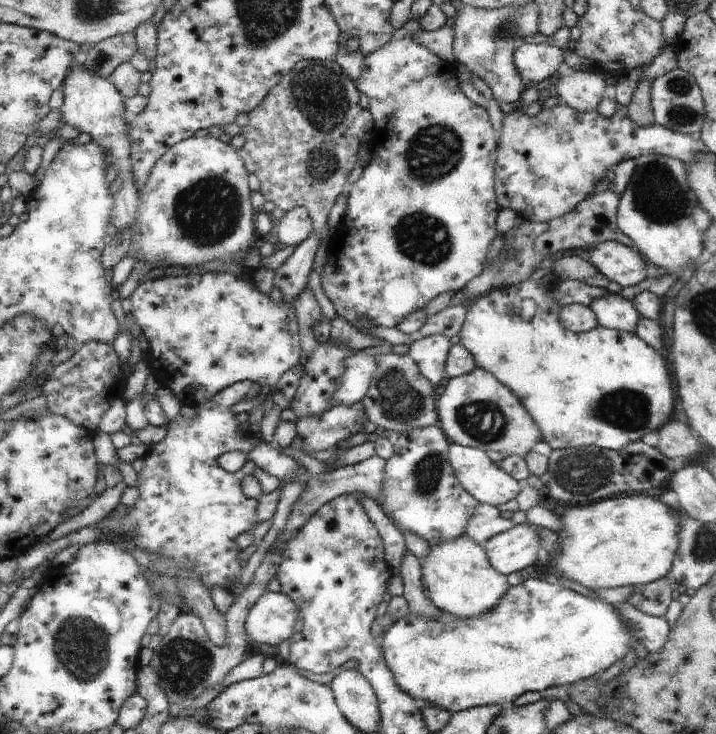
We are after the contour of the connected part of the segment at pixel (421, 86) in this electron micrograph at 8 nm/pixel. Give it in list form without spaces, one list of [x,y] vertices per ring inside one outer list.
[[[411,18],[401,28],[396,29],[394,37],[382,47],[364,57],[360,77],[356,85],[361,93],[368,96],[369,110],[374,116],[375,141],[371,148],[371,160],[363,168],[360,177],[348,188],[348,204],[345,214],[346,222],[335,230],[330,245],[330,260],[324,267],[321,275],[321,286],[324,294],[334,306],[336,312],[349,323],[369,333],[371,326],[396,328],[407,316],[415,311],[423,310],[435,297],[447,292],[457,292],[466,288],[467,281],[471,281],[481,272],[483,258],[495,238],[495,216],[497,216],[497,202],[495,202],[493,186],[493,166],[495,160],[495,136],[489,124],[485,109],[475,106],[467,100],[459,82],[455,77],[454,65],[430,51],[427,47],[418,44],[414,34],[421,32],[419,20]]]

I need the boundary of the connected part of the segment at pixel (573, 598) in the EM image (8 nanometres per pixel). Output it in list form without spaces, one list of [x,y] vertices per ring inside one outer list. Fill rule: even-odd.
[[[526,579],[517,586],[509,586],[507,594],[503,596],[501,602],[491,609],[490,612],[481,613],[477,617],[459,618],[457,615],[447,611],[439,611],[438,615],[432,619],[426,619],[421,615],[413,612],[407,612],[401,619],[391,625],[383,634],[381,644],[387,664],[394,672],[396,681],[399,686],[407,691],[415,700],[421,699],[427,702],[433,702],[442,709],[447,709],[452,713],[467,710],[471,707],[480,707],[487,705],[509,706],[517,696],[525,694],[525,692],[533,692],[536,690],[541,692],[544,688],[551,686],[563,686],[563,684],[573,684],[578,680],[586,678],[595,678],[606,668],[609,668],[616,660],[622,659],[636,638],[629,632],[629,629],[621,622],[618,613],[612,607],[612,604],[605,601],[595,600],[589,597],[571,591],[570,589],[561,588],[551,579]]]

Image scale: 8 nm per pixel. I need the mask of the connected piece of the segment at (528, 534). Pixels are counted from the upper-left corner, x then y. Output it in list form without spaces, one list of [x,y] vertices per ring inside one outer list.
[[[515,525],[478,545],[485,551],[491,566],[503,575],[524,569],[536,560],[536,549],[540,545],[535,525]]]

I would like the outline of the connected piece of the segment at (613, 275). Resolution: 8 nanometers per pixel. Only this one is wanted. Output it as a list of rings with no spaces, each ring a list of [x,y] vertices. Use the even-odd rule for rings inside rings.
[[[620,242],[597,243],[590,249],[585,248],[582,256],[608,281],[616,282],[621,288],[633,286],[647,278],[642,256]]]

